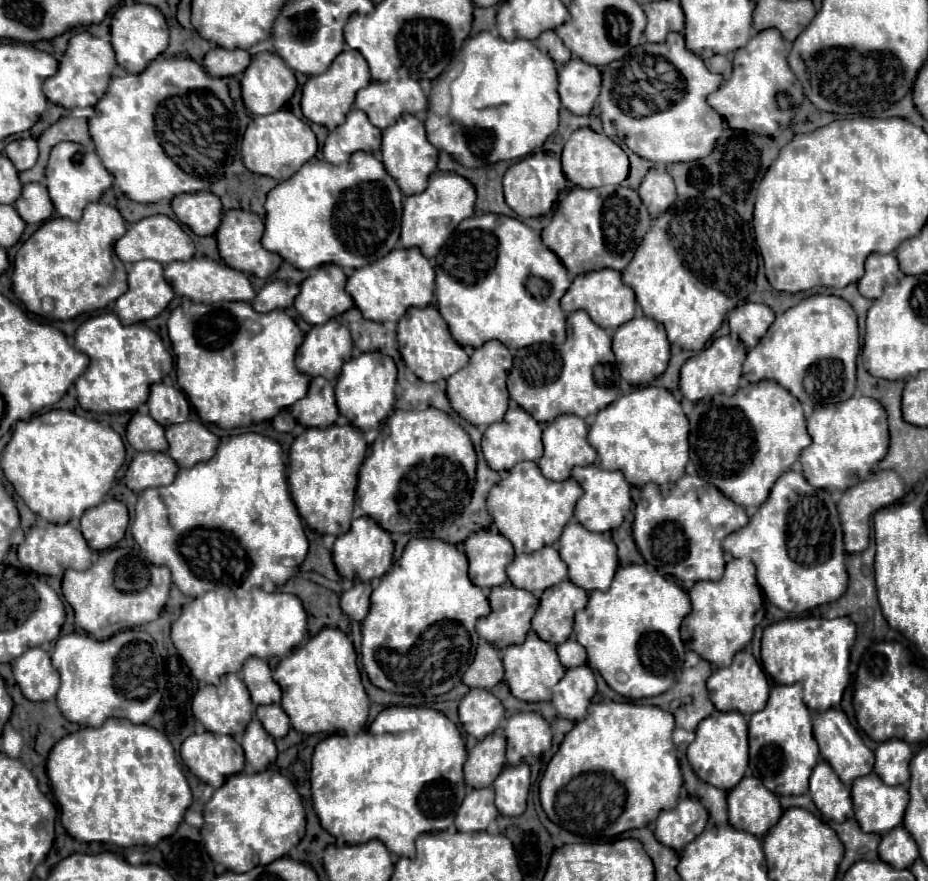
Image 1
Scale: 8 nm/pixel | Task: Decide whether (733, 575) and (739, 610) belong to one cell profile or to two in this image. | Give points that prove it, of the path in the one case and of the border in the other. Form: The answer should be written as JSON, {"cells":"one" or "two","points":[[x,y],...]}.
{"cells":"one","points":[[735,592]]}

